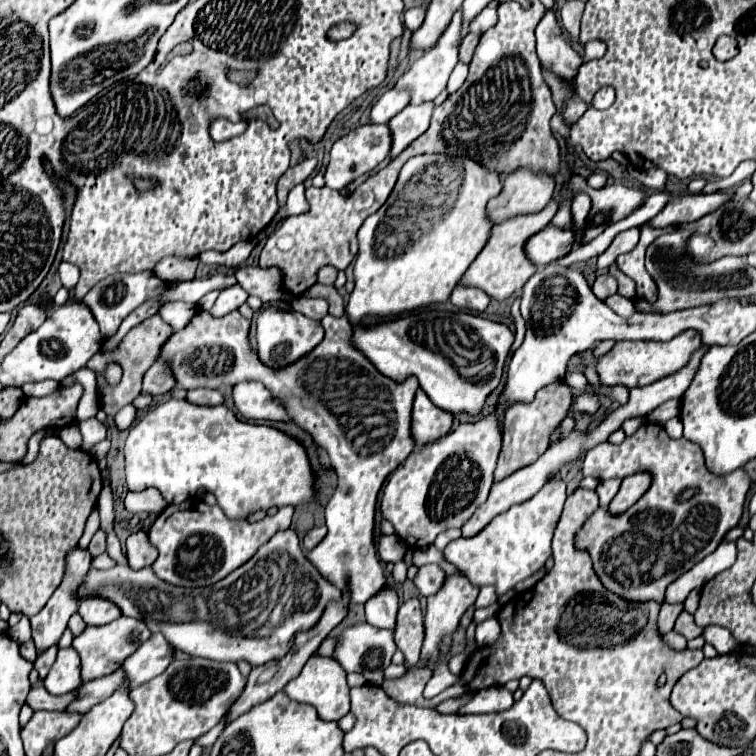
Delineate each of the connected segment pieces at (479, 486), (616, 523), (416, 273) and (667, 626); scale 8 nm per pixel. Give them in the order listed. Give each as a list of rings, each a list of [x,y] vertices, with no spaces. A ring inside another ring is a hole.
[[[492,412],[488,418],[484,418],[484,420],[480,420],[480,422],[460,424],[460,426],[456,426],[452,432],[448,432],[446,436],[442,436],[442,438],[438,438],[438,440],[426,444],[426,446],[422,446],[420,450],[412,452],[412,454],[406,458],[404,464],[400,464],[400,466],[394,470],[394,474],[388,478],[388,484],[386,484],[386,488],[384,488],[382,502],[380,502],[380,510],[382,510],[382,516],[394,524],[396,534],[408,544],[408,548],[428,546],[428,544],[434,542],[434,538],[436,538],[440,532],[444,532],[444,530],[448,530],[448,528],[462,528],[462,526],[464,526],[464,522],[474,514],[474,508],[478,508],[478,506],[488,498],[488,492],[490,492],[490,486],[492,486],[492,474],[494,474],[494,468],[496,468],[496,458],[498,458],[498,454],[500,454],[500,446],[502,446],[502,434],[500,434],[500,430],[498,430],[496,414]]]
[[[658,424],[640,426],[618,446],[610,442],[598,444],[596,448],[588,450],[581,468],[584,477],[592,476],[599,481],[617,478],[623,480],[642,470],[652,474],[650,490],[632,508],[618,516],[612,516],[608,508],[600,506],[576,532],[574,546],[590,554],[594,572],[610,592],[638,602],[664,602],[666,586],[684,570],[700,562],[704,556],[712,554],[720,546],[728,530],[732,530],[740,522],[744,500],[752,486],[752,480],[742,468],[726,476],[712,474],[704,464],[704,454],[698,444],[686,438],[672,440]],[[642,542],[662,542],[664,550],[672,554],[694,554],[690,560],[676,564],[672,570],[666,570],[660,578],[652,578],[650,582],[642,582],[636,586],[632,584],[632,568],[636,568],[636,552],[642,552]]]
[[[420,154],[410,158],[402,166],[398,182],[384,206],[372,216],[368,216],[362,228],[358,230],[360,250],[354,262],[356,286],[346,306],[350,322],[360,324],[366,314],[390,318],[420,306],[446,302],[450,298],[452,288],[460,282],[468,266],[476,260],[476,256],[490,238],[494,222],[488,218],[486,206],[488,200],[496,198],[500,192],[500,174],[484,168],[472,158],[448,154]]]
[[[668,602],[662,604],[660,616],[658,616],[658,626],[660,626],[662,634],[666,634],[666,632],[670,632],[674,628],[674,622],[680,616],[682,608],[684,608],[684,604],[668,604]]]

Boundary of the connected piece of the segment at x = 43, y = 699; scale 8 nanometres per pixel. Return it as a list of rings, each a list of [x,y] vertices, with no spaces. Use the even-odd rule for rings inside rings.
[[[38,686],[38,688],[32,688],[28,692],[28,698],[26,698],[26,704],[38,712],[38,710],[52,710],[52,712],[62,712],[66,708],[66,704],[70,704],[74,700],[78,692],[70,692],[70,694],[64,694],[64,696],[50,696],[46,692],[44,686]]]

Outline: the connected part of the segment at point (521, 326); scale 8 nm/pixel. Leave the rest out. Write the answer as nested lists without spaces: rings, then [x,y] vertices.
[[[518,297],[514,300],[511,306],[511,315],[513,317],[513,323],[515,325],[515,339],[509,352],[509,360],[512,358],[514,352],[522,344],[526,333],[526,321],[522,318],[522,315],[520,313],[520,303],[521,297]]]

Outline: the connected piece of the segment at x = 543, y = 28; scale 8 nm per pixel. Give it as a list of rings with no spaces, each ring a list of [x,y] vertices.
[[[546,10],[536,28],[536,54],[542,68],[562,82],[572,82],[582,64],[580,54],[576,54],[568,40],[562,38],[562,28],[556,22],[554,10]]]

